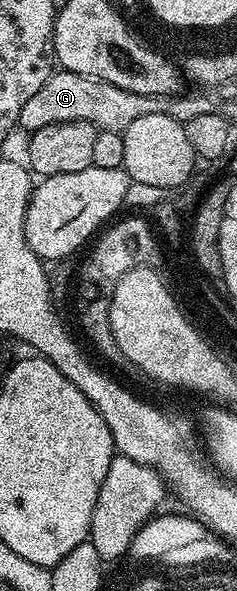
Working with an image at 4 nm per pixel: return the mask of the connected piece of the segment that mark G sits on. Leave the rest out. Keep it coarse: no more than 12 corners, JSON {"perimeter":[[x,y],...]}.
{"perimeter":[[55,69],[25,101],[30,133],[65,121],[124,132],[137,117],[185,124],[207,95],[129,93]]}

